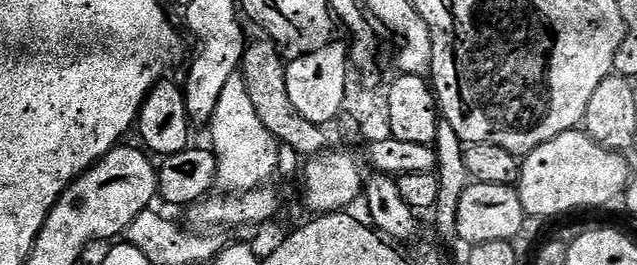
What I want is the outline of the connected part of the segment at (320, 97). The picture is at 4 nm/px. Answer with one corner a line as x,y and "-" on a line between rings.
325,42
323,46
316,47
312,51
306,51
295,56
286,66
286,93
290,93
290,102
294,109
306,117
306,121
321,125
335,124
341,118
344,110
344,98
346,97
346,81
350,74
350,51
347,46
340,43

